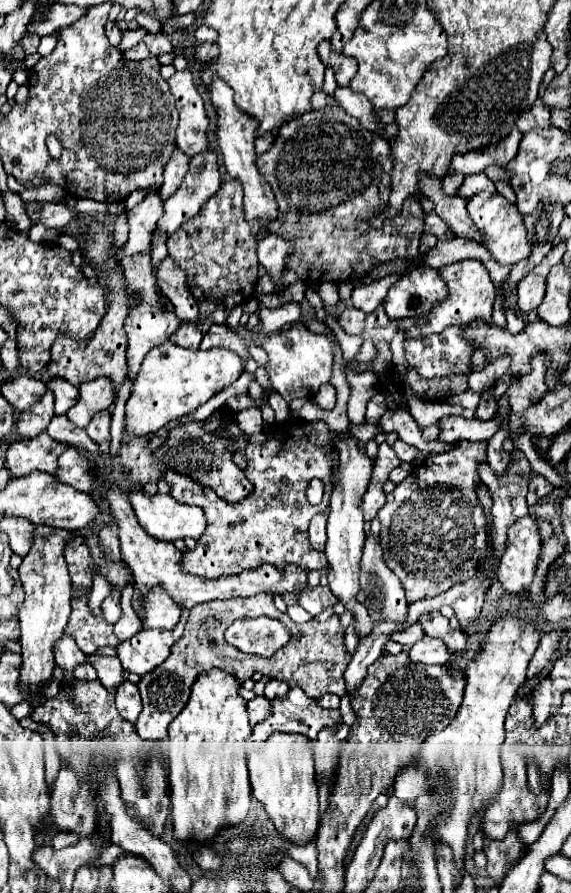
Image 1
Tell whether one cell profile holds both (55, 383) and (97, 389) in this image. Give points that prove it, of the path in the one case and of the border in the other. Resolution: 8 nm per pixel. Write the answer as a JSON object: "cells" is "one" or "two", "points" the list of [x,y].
{"cells":"two","points":[[66,415],[66,412],[68,412],[68,410],[72,408],[72,406],[74,406],[74,404],[76,404],[76,402],[78,401],[79,387]]}

